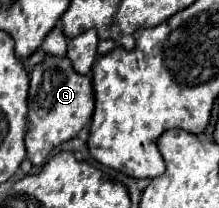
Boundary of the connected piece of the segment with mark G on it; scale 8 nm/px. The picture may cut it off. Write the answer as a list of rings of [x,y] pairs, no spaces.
[[[46,54],[44,62],[36,64],[30,74],[30,102],[28,102],[30,128],[26,134],[28,158],[34,166],[42,166],[50,152],[70,138],[74,138],[84,126],[90,124],[90,114],[94,110],[94,90],[92,78],[82,76],[72,68],[68,56]]]

